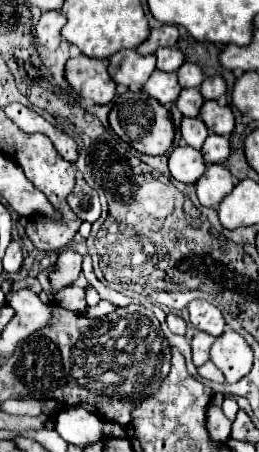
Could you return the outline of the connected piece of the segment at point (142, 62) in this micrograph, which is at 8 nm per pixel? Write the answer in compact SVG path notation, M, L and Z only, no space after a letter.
M122 50L110 58L110 76L116 84L128 86L132 92L142 90L156 68L156 56L140 56L136 50Z

